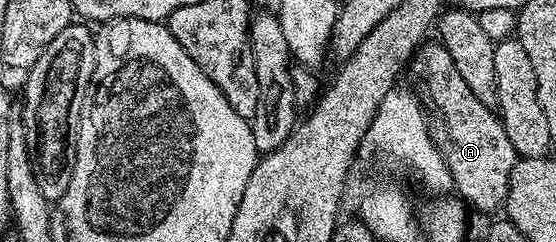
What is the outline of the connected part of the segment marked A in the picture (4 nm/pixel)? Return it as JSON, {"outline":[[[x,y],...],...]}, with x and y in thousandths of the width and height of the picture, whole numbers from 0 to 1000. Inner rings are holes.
{"outline":[[[766,169],[748,248],[752,355],[746,355],[746,384],[770,475],[775,579],[811,711],[815,785],[849,864],[853,851],[872,884],[899,872],[908,843],[919,694],[926,694],[933,640],[919,595],[919,562],[912,562],[905,529],[896,459],[869,430],[869,413],[840,364],[818,281],[818,248],[811,248],[811,215],[804,215],[791,169]]]}

